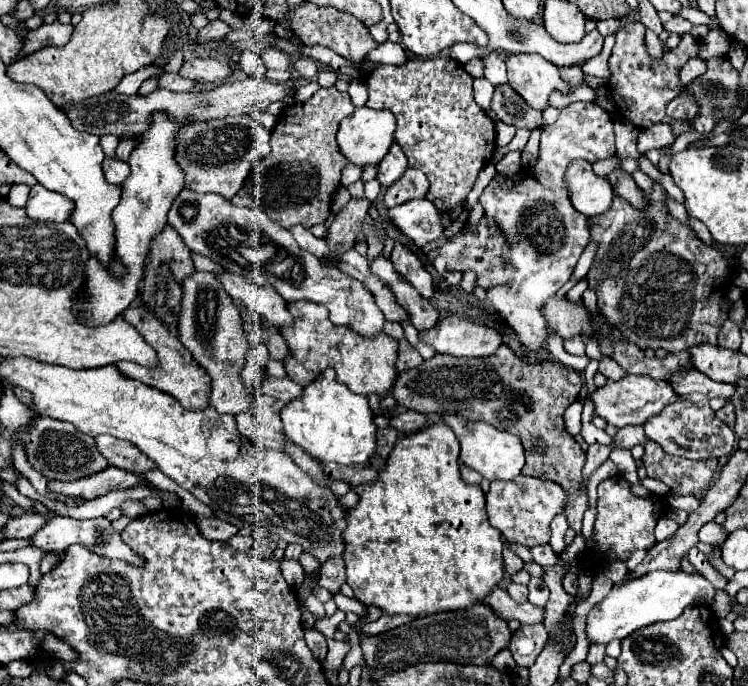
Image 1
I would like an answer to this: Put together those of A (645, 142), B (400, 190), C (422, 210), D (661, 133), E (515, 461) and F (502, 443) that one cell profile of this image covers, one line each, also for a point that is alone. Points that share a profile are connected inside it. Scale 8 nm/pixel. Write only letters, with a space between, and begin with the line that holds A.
A D
B
C
E F

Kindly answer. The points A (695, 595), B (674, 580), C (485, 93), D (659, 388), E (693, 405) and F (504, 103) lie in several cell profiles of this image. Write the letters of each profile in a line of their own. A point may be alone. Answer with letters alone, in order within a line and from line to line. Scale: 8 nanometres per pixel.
A B
C
D
E
F

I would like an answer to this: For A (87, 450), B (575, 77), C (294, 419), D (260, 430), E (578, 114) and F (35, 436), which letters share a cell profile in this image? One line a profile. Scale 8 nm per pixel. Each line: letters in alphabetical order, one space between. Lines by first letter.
A F
B
C
D
E

